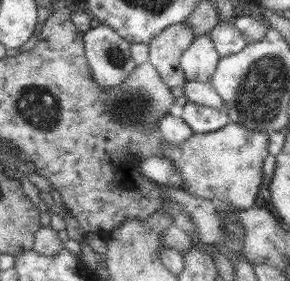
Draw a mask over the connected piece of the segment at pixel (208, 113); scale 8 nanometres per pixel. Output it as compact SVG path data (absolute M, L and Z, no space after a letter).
M186 103L181 110L180 118L194 133L213 132L229 123L225 112L209 106Z

